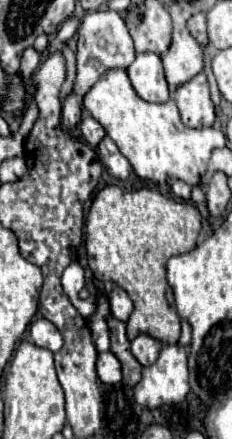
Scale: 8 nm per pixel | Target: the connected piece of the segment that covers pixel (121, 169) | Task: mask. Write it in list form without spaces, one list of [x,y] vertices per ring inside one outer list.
[[[104,136],[104,140],[98,144],[98,156],[110,176],[114,176],[118,180],[126,180],[130,176],[132,166],[128,162],[128,158],[118,150],[118,146],[114,144],[112,138]]]

